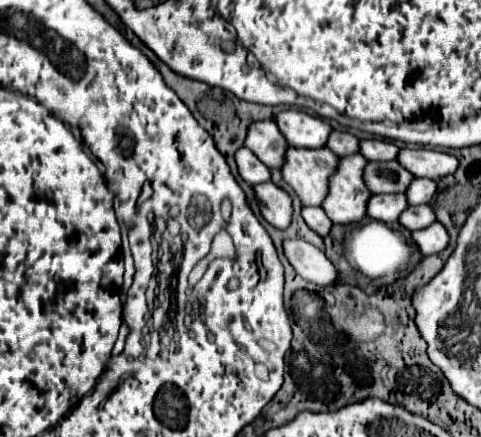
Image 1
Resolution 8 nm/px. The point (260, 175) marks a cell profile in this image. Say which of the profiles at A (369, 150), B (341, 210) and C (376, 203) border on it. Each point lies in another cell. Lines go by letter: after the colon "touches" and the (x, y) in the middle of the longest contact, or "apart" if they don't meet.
A: apart
B: apart
C: apart

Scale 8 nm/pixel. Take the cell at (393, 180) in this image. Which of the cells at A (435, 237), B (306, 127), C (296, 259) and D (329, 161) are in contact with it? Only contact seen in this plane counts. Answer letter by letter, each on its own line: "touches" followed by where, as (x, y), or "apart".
A: apart
B: apart
C: apart
D: apart

